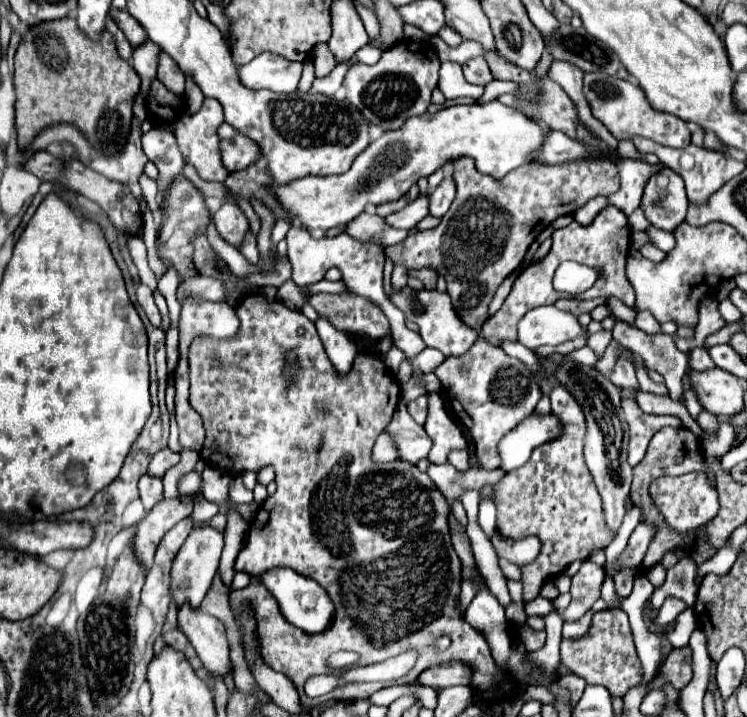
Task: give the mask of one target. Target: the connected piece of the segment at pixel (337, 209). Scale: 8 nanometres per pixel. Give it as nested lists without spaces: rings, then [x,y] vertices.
[[[497,100],[487,102],[487,104],[451,106],[451,108],[439,110],[437,114],[423,114],[417,118],[409,118],[399,130],[385,132],[379,140],[371,142],[355,158],[353,166],[341,176],[307,176],[307,178],[299,178],[299,180],[293,180],[291,184],[283,184],[283,186],[271,184],[269,194],[283,206],[283,210],[287,214],[291,214],[291,218],[299,218],[307,230],[315,230],[315,228],[329,230],[329,228],[347,224],[353,218],[357,218],[365,210],[367,204],[379,206],[383,202],[401,198],[403,194],[407,194],[407,190],[413,184],[417,184],[417,180],[421,176],[433,174],[437,168],[441,168],[443,164],[455,160],[459,156],[471,156],[471,158],[475,158],[477,168],[483,174],[489,174],[493,178],[503,178],[513,168],[519,168],[521,164],[527,164],[527,162],[535,162],[533,154],[543,146],[547,134],[549,134],[549,128],[543,126],[539,120],[529,118],[527,114],[523,114],[517,108],[503,106]]]

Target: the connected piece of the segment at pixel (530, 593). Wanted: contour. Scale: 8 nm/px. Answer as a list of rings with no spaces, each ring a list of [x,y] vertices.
[[[555,386],[551,390],[551,412],[557,414],[563,422],[563,434],[557,440],[551,440],[533,450],[531,458],[517,470],[507,472],[497,484],[493,484],[491,500],[497,506],[497,532],[503,538],[523,540],[527,536],[537,536],[541,542],[539,556],[521,568],[521,582],[523,582],[523,602],[529,602],[539,596],[543,582],[551,576],[563,572],[573,560],[585,560],[597,548],[607,548],[613,540],[613,534],[607,530],[603,522],[603,506],[601,498],[595,490],[591,472],[583,460],[583,410],[573,394],[567,392],[565,386]]]

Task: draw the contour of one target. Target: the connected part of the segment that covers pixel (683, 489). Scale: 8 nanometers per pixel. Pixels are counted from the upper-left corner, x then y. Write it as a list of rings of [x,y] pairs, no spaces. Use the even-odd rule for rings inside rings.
[[[683,474],[683,476],[661,476],[651,482],[649,496],[657,502],[659,512],[665,516],[665,522],[680,534],[686,534],[699,528],[701,524],[715,518],[719,510],[717,492],[707,484],[707,474]],[[687,520],[687,522],[685,522]]]

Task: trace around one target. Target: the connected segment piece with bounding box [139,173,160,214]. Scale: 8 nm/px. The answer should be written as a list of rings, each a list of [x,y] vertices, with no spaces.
[[[142,173],[139,179],[139,183],[141,186],[143,199],[146,201],[148,208],[155,214],[159,211],[160,205],[157,199],[157,181],[152,180],[145,173]]]

